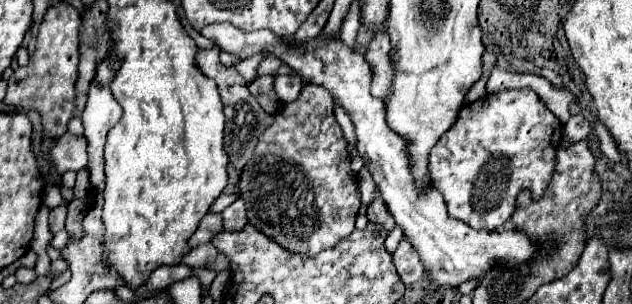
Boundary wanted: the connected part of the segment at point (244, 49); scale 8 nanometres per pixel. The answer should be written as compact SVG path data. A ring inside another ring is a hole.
M221 22L205 26L201 32L207 40L219 46L219 50L235 54L239 60L251 58L259 52L275 54L283 64L287 64L295 74L311 84L319 84L327 88L333 96L333 102L339 104L351 118L357 136L357 150L367 164L375 186L383 194L387 208L391 210L395 222L403 228L411 246L419 252L425 272L431 282L439 286L457 288L467 280L479 280L497 264L517 266L527 264L537 256L537 242L533 242L523 230L501 230L501 232L485 232L473 230L465 222L453 220L447 214L447 206L441 194L435 188L425 188L423 192L413 184L411 164L407 158L407 140L399 138L385 124L385 106L381 98L373 98L369 94L371 88L371 68L367 66L363 54L357 54L353 48L343 44L339 38L323 38L317 36L311 40L311 52L307 48L289 48L283 40L279 40L269 30L259 32L243 32L233 24Z

